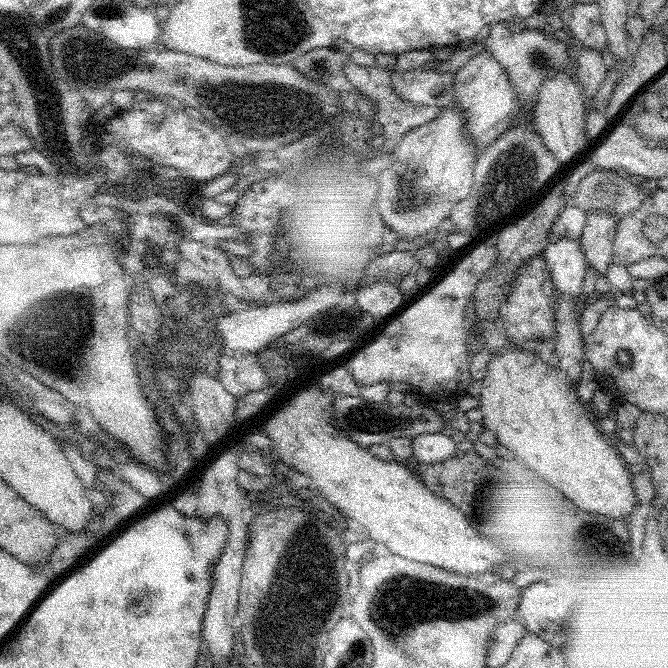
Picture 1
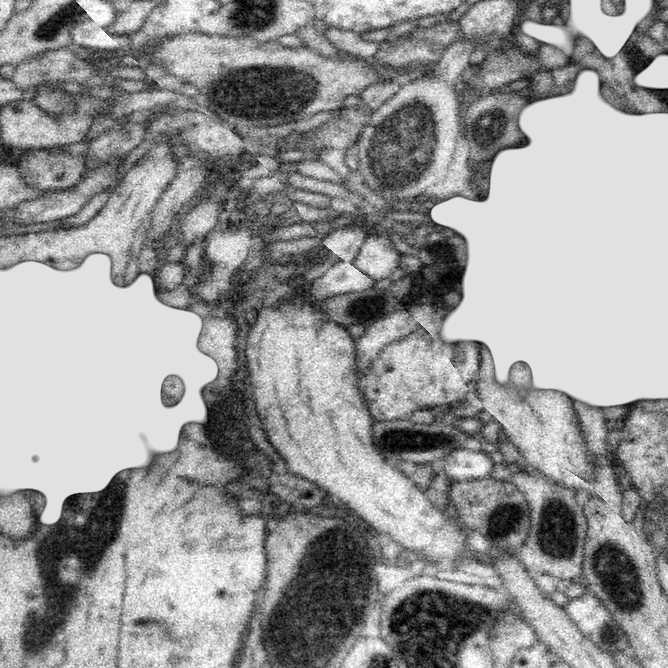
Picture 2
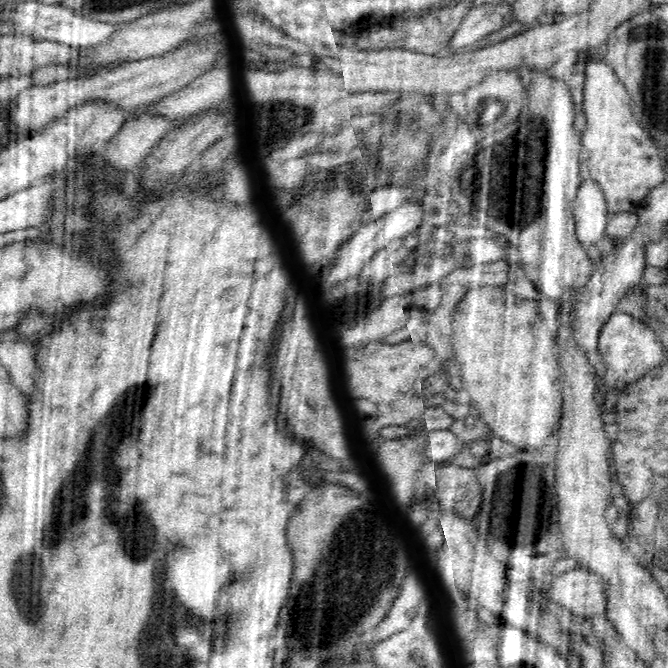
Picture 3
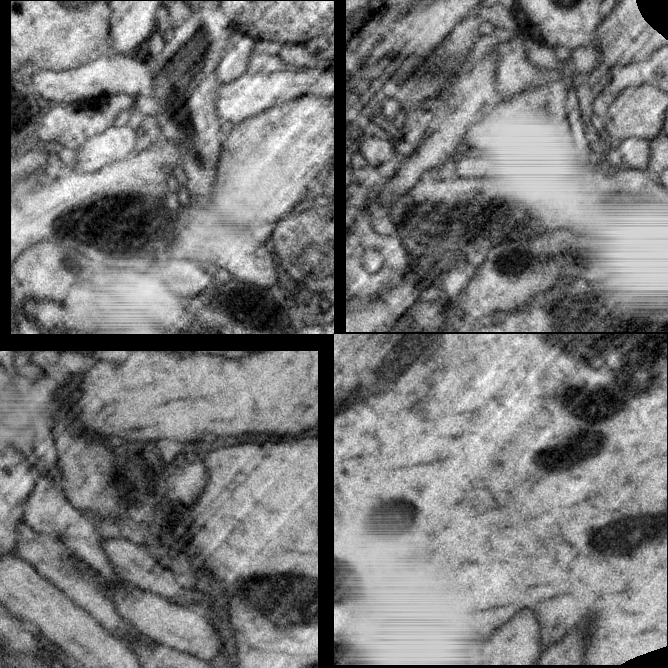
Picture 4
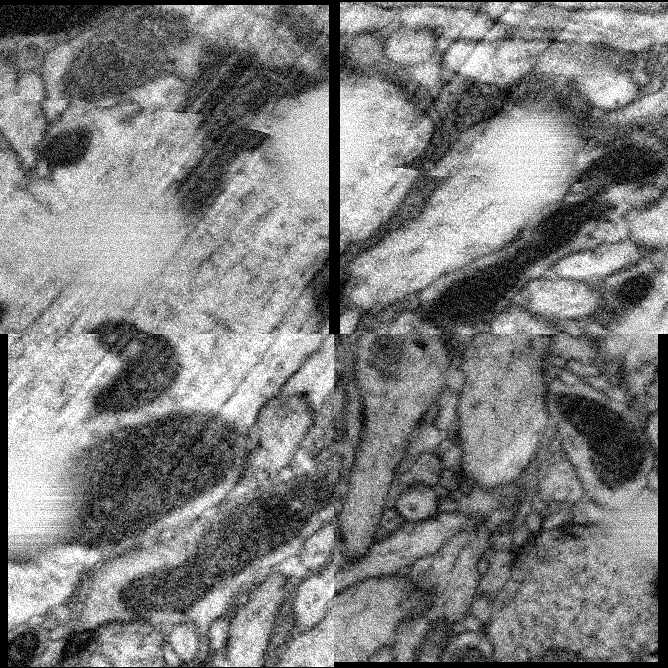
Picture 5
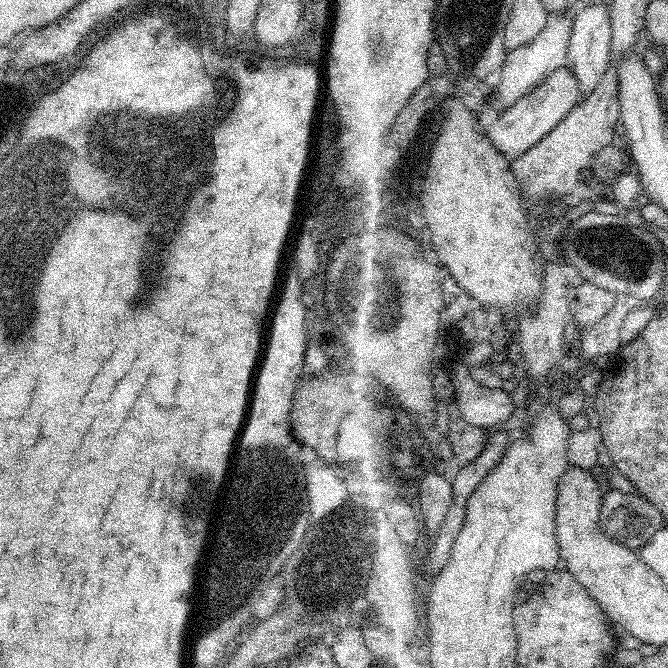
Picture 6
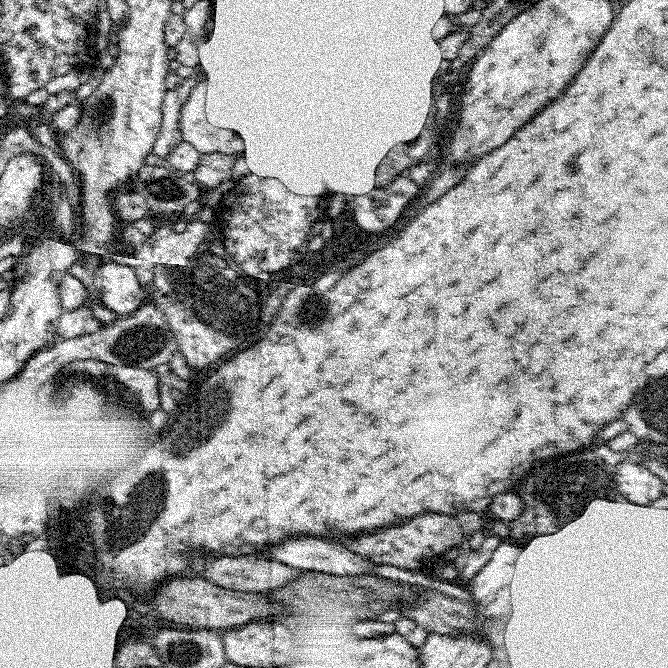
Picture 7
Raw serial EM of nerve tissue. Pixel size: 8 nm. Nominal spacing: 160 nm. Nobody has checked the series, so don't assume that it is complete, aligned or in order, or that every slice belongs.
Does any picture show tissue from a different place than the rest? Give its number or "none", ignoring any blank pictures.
7

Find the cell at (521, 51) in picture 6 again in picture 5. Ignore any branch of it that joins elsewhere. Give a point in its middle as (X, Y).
(606, 259)

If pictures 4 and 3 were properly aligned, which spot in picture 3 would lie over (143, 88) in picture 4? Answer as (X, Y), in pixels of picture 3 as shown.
(630, 245)

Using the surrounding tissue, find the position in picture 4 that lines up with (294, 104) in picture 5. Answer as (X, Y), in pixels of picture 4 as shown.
(212, 560)

